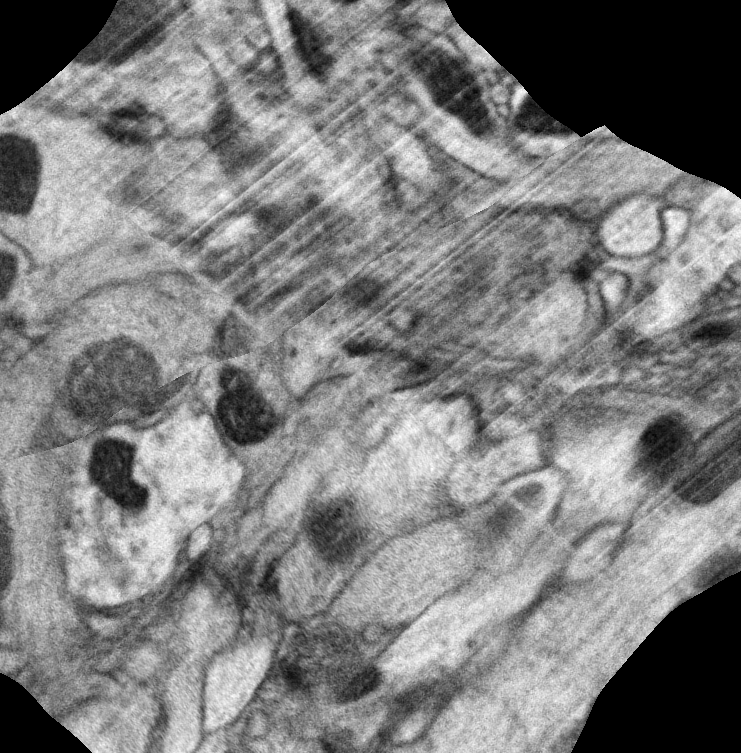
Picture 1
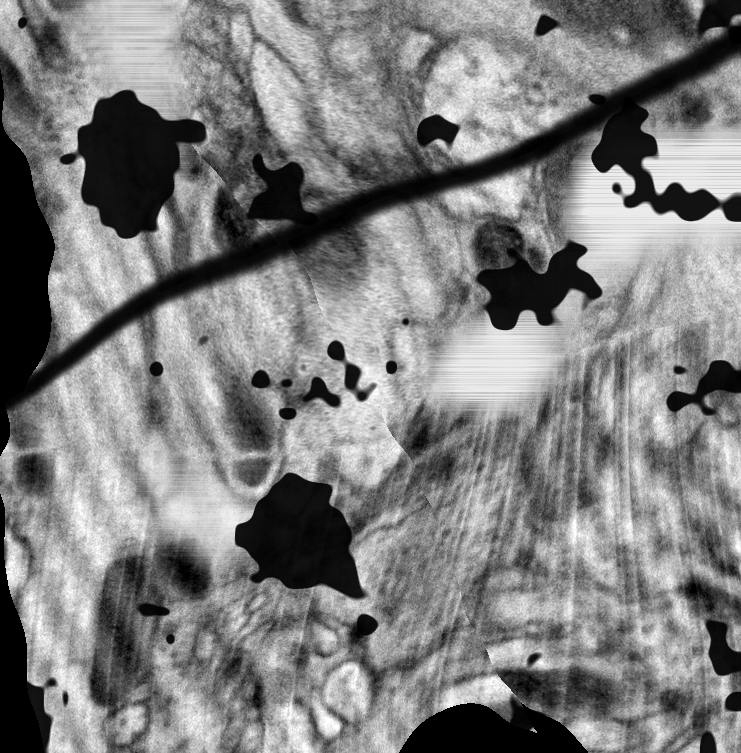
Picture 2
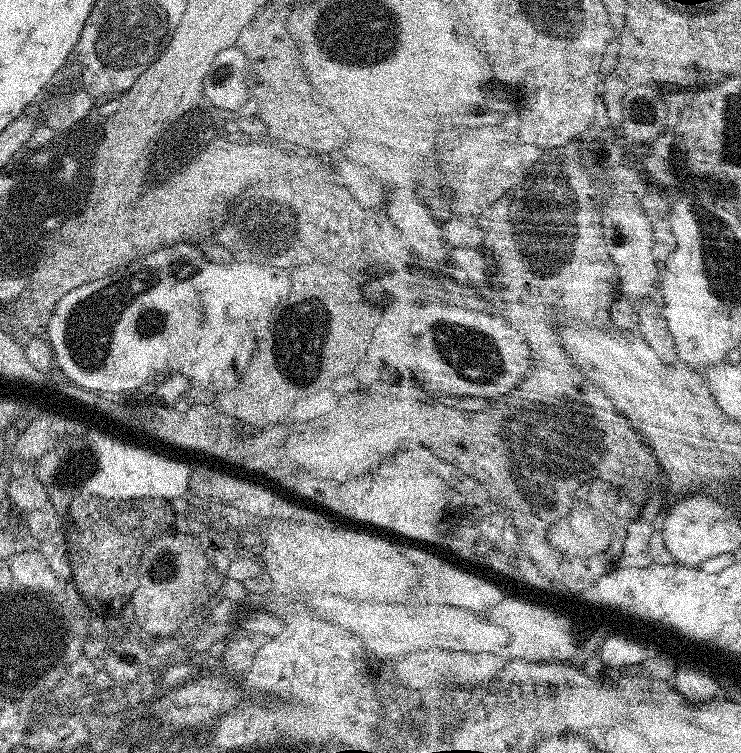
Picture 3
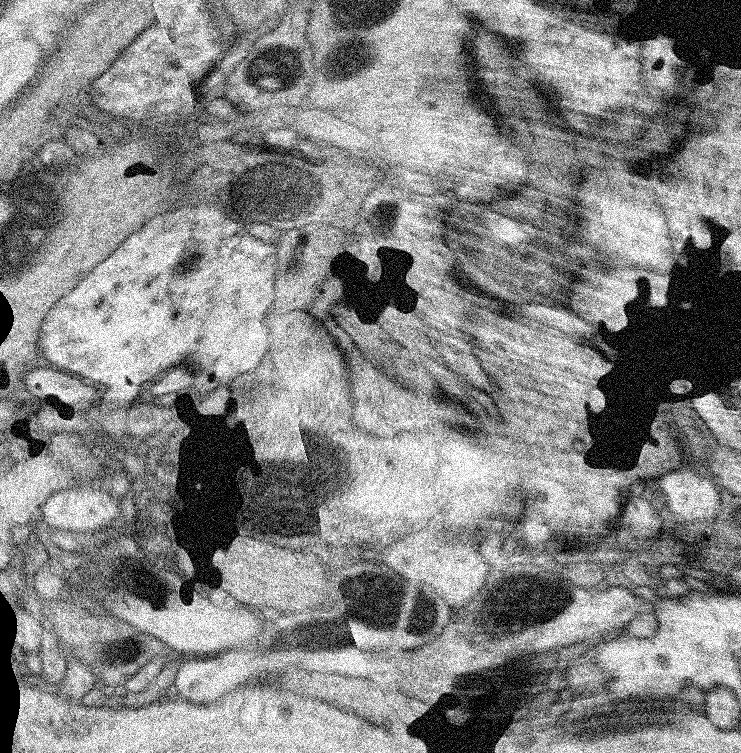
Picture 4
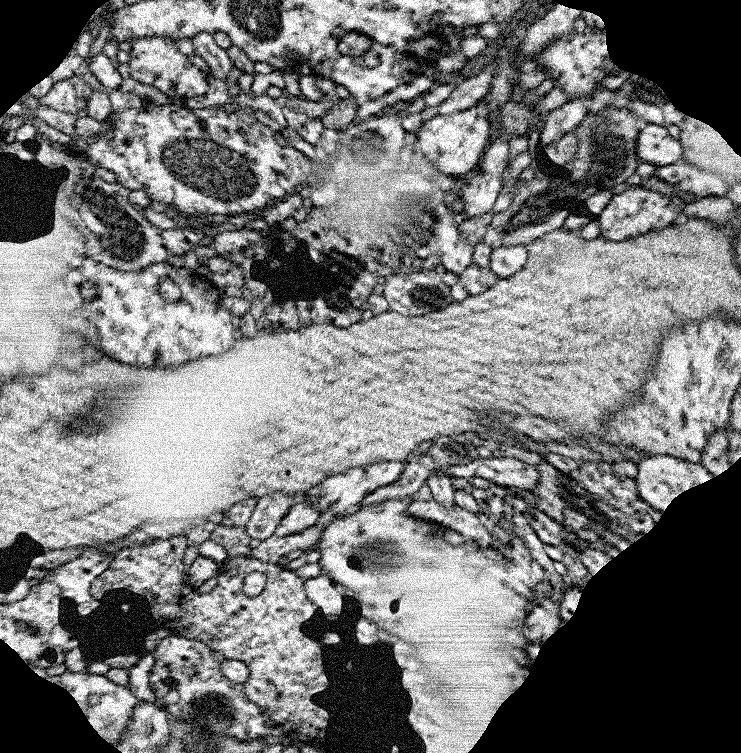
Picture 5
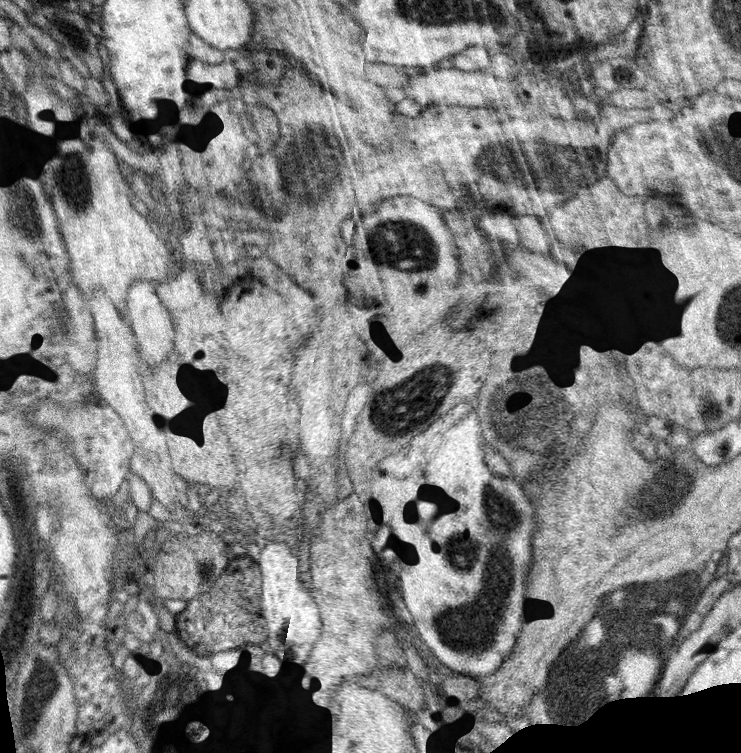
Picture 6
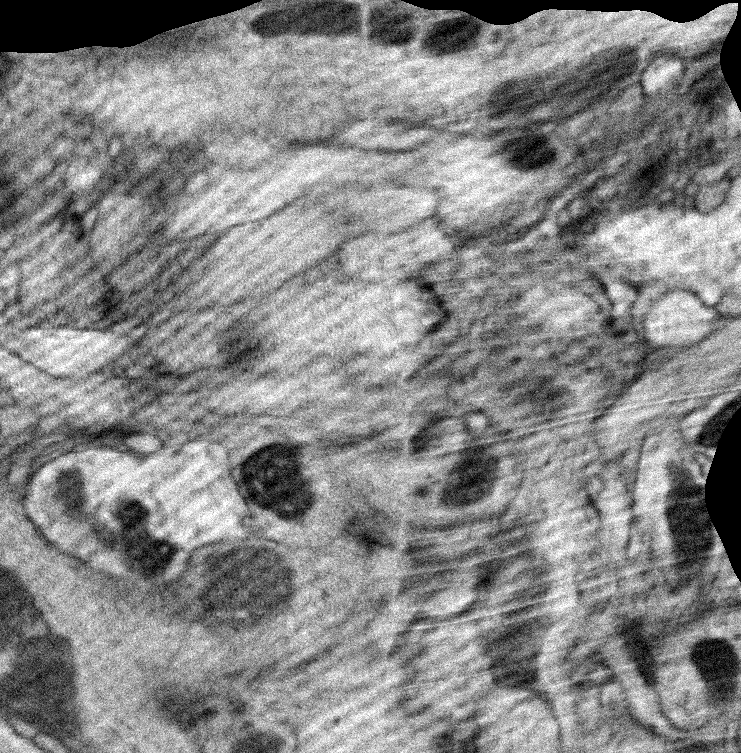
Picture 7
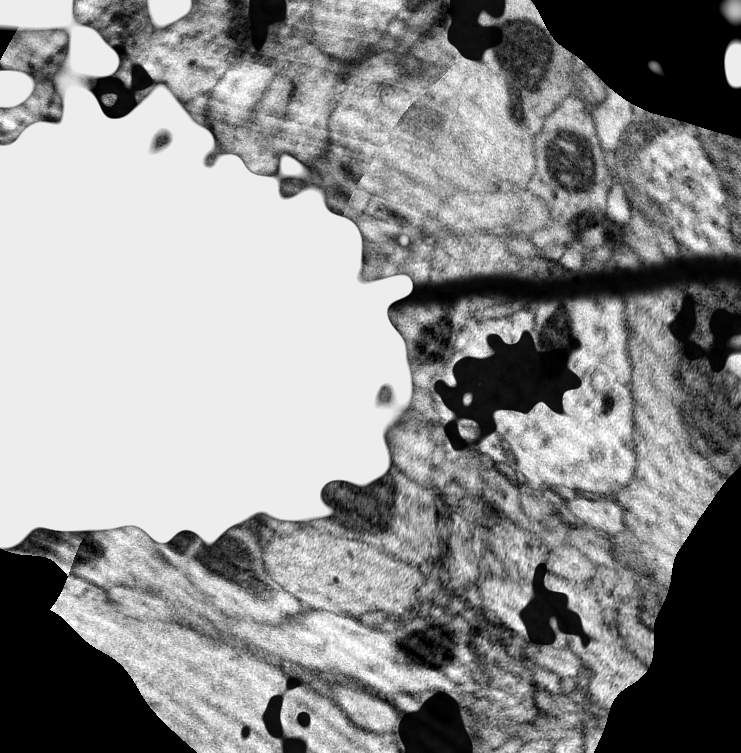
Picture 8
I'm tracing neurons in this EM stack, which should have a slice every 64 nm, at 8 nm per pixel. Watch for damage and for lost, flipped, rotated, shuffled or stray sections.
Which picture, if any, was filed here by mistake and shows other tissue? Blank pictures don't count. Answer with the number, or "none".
5

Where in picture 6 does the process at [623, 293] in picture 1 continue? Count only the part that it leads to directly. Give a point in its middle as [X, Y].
[199, 74]

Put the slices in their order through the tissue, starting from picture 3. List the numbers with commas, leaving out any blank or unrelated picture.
3, 6, 7, 1, 2, 8, 4

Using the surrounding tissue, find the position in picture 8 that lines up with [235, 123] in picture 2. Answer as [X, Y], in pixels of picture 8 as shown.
[478, 642]

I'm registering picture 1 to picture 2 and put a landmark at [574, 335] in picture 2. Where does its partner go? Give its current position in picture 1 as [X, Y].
[212, 308]

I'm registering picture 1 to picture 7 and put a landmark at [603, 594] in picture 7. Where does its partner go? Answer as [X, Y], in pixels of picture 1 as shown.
[331, 107]

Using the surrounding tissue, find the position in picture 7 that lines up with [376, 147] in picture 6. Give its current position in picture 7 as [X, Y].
[567, 459]

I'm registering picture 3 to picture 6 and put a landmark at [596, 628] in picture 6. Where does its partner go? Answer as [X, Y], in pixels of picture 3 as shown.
[56, 221]

